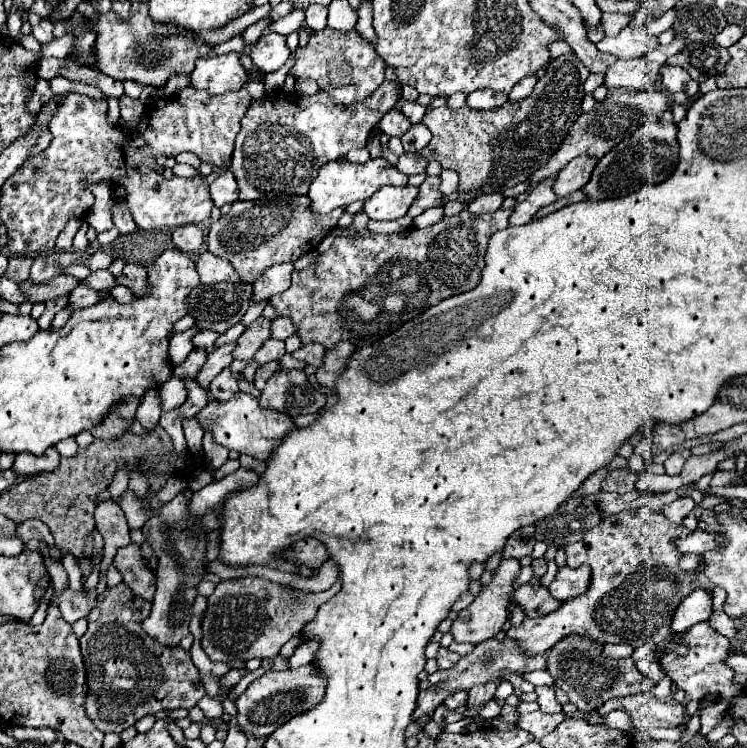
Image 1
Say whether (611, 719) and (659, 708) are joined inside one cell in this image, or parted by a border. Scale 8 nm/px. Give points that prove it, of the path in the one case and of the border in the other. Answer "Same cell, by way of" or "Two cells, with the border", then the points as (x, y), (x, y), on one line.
Two cells, with the border (601, 714), (606, 714), (610, 711), (615, 710), (627, 711), (632, 718), (632, 725), (634, 730)

